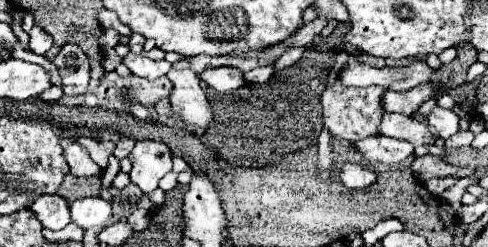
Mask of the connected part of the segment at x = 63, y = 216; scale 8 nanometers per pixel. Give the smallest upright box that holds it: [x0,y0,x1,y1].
[30,195,70,231]

